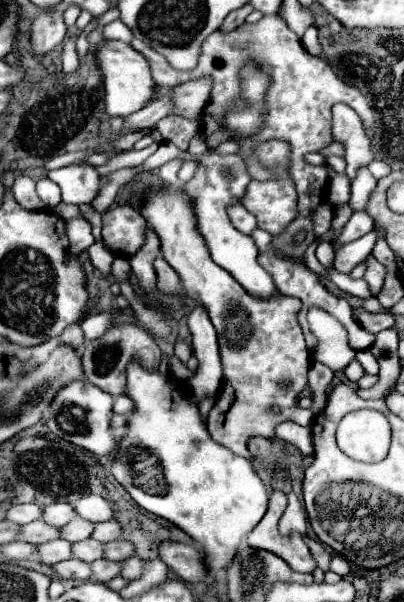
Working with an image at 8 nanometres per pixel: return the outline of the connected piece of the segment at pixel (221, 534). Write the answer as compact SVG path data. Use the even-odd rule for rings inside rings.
M130 363L126 375L126 395L134 399L136 411L130 415L128 435L118 447L112 475L142 509L168 519L204 547L202 561L214 579L220 569L232 563L246 535L264 517L268 491L248 459L220 447L208 435L198 407L184 397L188 391L182 389L182 383L170 383L170 377L160 375L160 371L146 371L138 363ZM130 447L144 447L160 461L166 481L164 493L146 493L134 485Z

